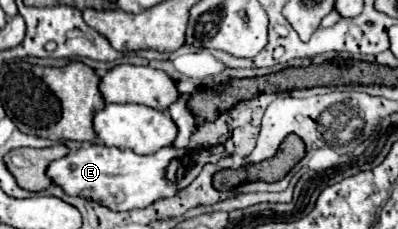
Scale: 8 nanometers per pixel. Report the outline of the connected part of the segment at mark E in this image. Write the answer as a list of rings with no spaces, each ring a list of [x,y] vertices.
[[[104,144],[82,146],[76,152],[48,164],[48,178],[60,186],[70,196],[82,196],[94,200],[114,212],[134,210],[150,206],[152,202],[172,198],[176,192],[184,190],[202,170],[206,162],[216,162],[222,156],[222,146],[202,148],[202,150],[176,150],[174,146],[160,148],[154,154],[140,156],[132,150],[110,148]]]

